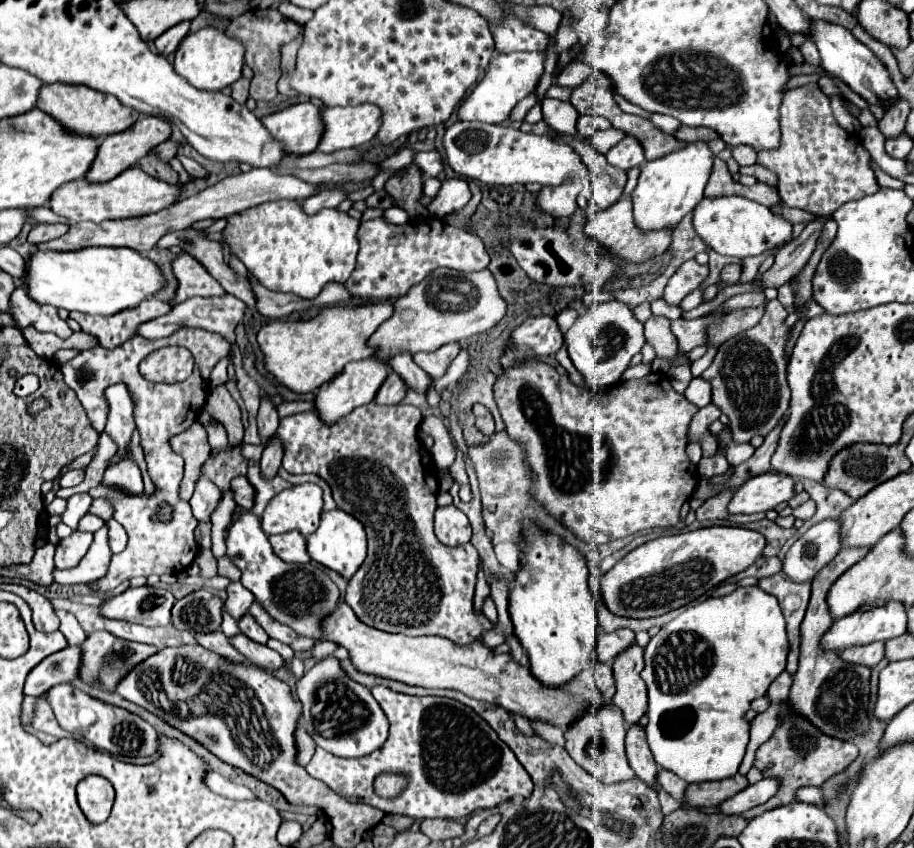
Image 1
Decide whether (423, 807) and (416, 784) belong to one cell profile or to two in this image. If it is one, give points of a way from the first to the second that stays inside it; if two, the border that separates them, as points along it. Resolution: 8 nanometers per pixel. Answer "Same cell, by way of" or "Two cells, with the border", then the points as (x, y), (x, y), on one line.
Same cell, by way of (413, 802)

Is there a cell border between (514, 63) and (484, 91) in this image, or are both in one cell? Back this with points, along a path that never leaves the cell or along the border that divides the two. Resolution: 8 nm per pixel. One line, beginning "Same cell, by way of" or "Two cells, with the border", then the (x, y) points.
Same cell, by way of (502, 78)

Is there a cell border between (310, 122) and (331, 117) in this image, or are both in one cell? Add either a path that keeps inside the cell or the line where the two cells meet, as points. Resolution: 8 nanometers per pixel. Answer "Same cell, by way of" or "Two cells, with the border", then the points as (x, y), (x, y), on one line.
Two cells, with the border (317, 150), (318, 145), (321, 141), (321, 134), (324, 132), (324, 128), (321, 124), (320, 119), (321, 109)

